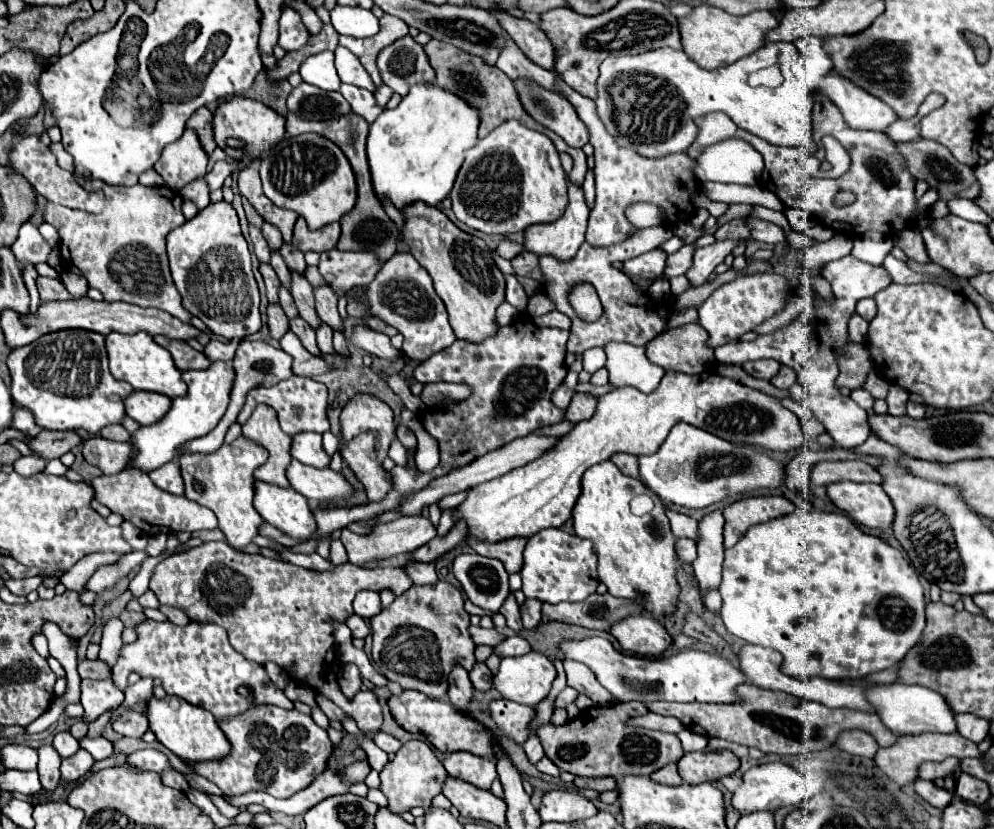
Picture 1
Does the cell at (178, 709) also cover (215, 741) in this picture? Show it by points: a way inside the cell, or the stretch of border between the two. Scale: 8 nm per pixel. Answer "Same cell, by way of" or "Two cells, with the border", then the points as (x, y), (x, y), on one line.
Same cell, by way of (192, 733)

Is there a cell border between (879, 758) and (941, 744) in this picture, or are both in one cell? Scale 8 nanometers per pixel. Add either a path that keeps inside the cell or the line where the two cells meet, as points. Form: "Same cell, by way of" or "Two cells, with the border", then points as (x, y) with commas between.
Same cell, by way of (910, 747)

